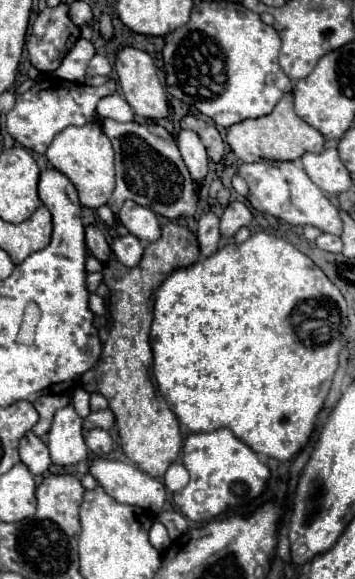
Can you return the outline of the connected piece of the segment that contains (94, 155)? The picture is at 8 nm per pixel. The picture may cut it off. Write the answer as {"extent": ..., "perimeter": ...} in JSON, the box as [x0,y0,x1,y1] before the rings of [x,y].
{"extent":[47,123,115,209],"perimeter":[[[89,123],[85,127],[67,127],[63,129],[53,143],[47,149],[47,159],[49,163],[67,175],[71,183],[79,191],[79,201],[81,205],[89,209],[97,209],[107,203],[107,199],[113,193],[115,187],[115,169],[113,169],[113,147],[111,141],[105,137],[101,131],[99,123]]]}

